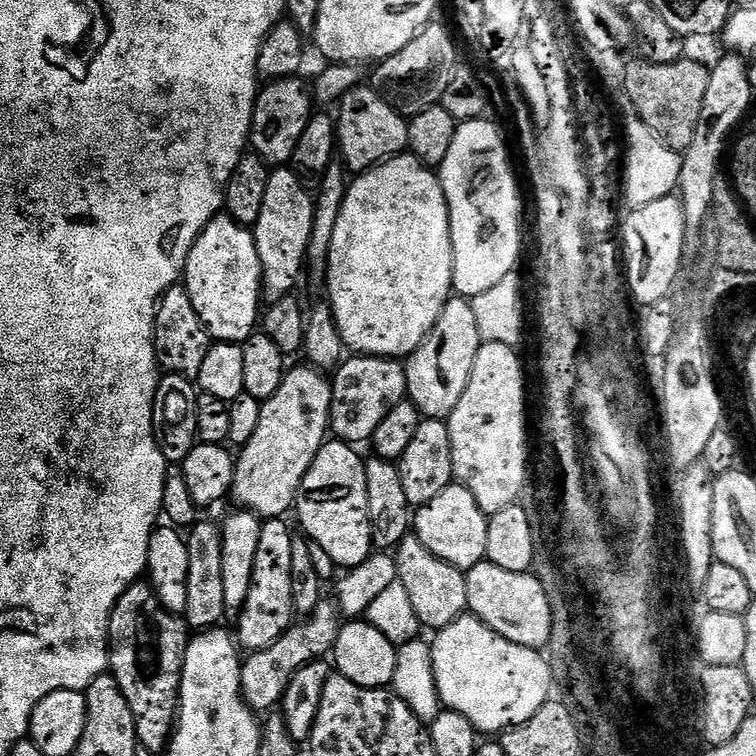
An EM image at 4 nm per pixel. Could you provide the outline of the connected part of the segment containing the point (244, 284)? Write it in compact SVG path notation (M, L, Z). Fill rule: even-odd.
M227 214L215 216L190 250L182 287L190 294L190 302L194 302L194 310L198 310L198 318L202 318L213 341L240 344L249 340L262 316L264 290L255 235Z

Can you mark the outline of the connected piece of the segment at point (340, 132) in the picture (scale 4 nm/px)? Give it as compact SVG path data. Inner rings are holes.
M357 86L344 95L339 101L340 116L336 120L336 139L338 141L338 156L349 173L359 174L369 172L376 165L401 155L408 148L408 120L395 112L389 104L377 94L371 86Z

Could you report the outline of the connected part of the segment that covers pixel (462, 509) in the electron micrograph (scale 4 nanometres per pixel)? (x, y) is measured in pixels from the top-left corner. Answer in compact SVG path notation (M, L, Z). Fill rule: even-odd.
M459 482L448 484L438 498L430 498L430 502L419 505L414 512L414 534L422 546L434 558L442 558L442 562L450 562L450 566L461 570L478 566L486 559L487 529L488 516L478 506L474 494Z

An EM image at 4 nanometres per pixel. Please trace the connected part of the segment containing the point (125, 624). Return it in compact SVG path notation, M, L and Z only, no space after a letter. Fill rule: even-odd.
M148 582L131 584L118 598L108 623L110 672L134 714L139 747L160 754L167 749L180 707L180 679L190 629L179 615L161 607Z

